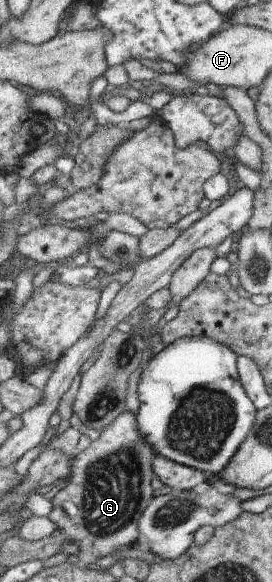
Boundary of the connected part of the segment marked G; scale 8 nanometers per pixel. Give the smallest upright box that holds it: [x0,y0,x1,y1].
[47,412,157,564]

